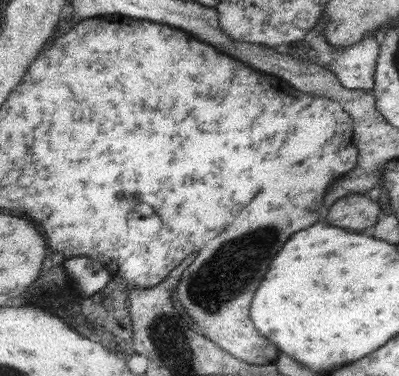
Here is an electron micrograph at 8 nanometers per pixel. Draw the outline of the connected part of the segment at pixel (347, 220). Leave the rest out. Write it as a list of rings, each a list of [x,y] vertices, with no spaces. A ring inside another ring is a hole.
[[[351,194],[337,200],[331,206],[327,214],[327,224],[335,224],[337,228],[351,228],[355,232],[361,232],[369,226],[375,226],[379,212],[381,212],[379,202],[369,200],[366,194]]]

